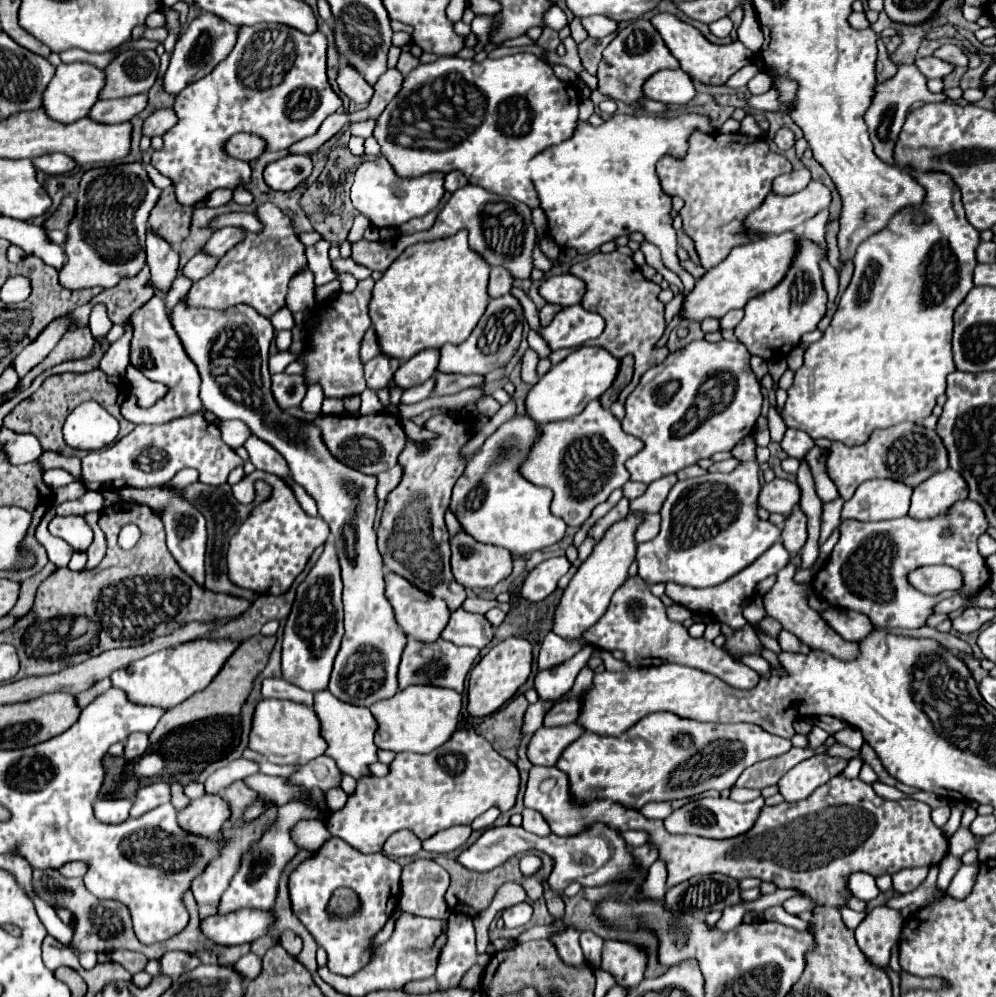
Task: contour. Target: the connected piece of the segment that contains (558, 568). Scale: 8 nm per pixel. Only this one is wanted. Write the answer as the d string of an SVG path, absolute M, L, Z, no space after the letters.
M558 556L558 558L550 558L542 564L538 564L536 568L532 568L520 588L522 598L530 600L530 602L540 602L546 596L550 596L556 590L558 578L564 576L570 568L570 562L566 560L566 556Z

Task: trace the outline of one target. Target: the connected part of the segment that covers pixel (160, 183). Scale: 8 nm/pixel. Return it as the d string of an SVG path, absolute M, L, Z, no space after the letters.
M148 164L148 166L146 166L146 172L148 172L150 180L152 180L152 182L154 182L158 188L162 188L162 190L164 190L166 186L170 186L170 184L172 184L172 180L170 180L168 176L160 174L160 172L158 172L158 170L156 170L152 164Z

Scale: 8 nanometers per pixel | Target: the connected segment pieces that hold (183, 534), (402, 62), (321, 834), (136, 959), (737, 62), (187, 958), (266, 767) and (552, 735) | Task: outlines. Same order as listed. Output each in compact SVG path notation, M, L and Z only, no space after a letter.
M122 488L122 500L146 504L150 508L164 508L162 522L166 526L166 542L168 550L178 562L178 566L198 584L204 586L204 550L206 550L206 520L204 516L188 502L184 502L176 490L170 488Z
M404 50L404 52L400 54L400 60L398 60L398 66L396 66L396 68L398 68L402 74L408 74L408 72L412 72L418 64L420 64L420 60L418 60L416 56L412 56L410 50Z
M318 818L298 820L296 826L292 826L290 836L292 836L294 844L300 846L300 850L310 850L310 852L318 850L330 838L324 822Z
M116 950L116 952L112 952L112 960L122 964L130 974L140 972L144 968L144 964L146 964L144 954L132 952L132 950Z
M656 14L652 18L652 24L662 34L670 52L678 58L680 68L686 74L690 74L690 78L696 80L696 82L710 84L710 86L722 86L736 70L740 70L744 64L754 62L754 54L748 48L744 48L744 44L740 40L734 40L732 44L726 44L726 46L724 44L714 44L714 42L706 40L700 30L696 30L694 26L678 20L672 14Z
M166 952L162 958L158 958L158 964L160 964L162 974L178 978L180 974L196 968L200 962L198 962L198 958L194 958L186 952Z
M263 762L260 766L260 771L264 774L271 776L284 776L289 777L290 774L294 774L300 766L282 766L282 764L272 764L270 762Z
M578 724L568 726L554 726L554 728L540 728L528 742L526 756L532 764L540 766L554 766L560 758L562 750L572 744L578 736L584 734L584 728Z

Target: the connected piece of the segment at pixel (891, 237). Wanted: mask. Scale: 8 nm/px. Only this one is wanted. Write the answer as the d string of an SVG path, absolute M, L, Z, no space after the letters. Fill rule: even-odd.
M902 166L902 170L906 170L926 190L926 196L924 196L922 204L920 206L906 206L906 208L902 208L900 212L896 212L892 216L892 220L888 222L886 228L882 228L880 232L872 234L868 240L864 240L858 246L858 252L854 256L854 276L852 276L848 288L844 290L842 298L838 302L838 308L836 308L836 312L832 316L832 322L826 328L822 340L818 340L818 342L814 342L814 344L810 344L806 348L806 352L804 352L804 364L796 370L794 384L788 390L788 400L786 400L784 410L782 410L784 424L788 428L804 430L814 440L816 438L828 438L828 440L844 442L848 446L856 446L856 444L864 444L870 438L872 430L890 428L890 426L900 424L900 422L920 424L924 418L928 418L932 414L932 408L936 406L936 398L940 394L944 394L944 390L946 390L946 376L956 370L954 362L952 362L952 350L950 350L950 342L952 342L952 314L954 314L954 308L964 300L964 296L974 286L972 284L972 270L978 264L976 262L976 254L974 254L976 246L980 244L978 230L974 226L970 226L970 222L964 216L964 208L962 208L962 202L960 202L960 190L958 190L956 182L952 180L952 176L948 176L944 172L934 172L934 170L918 172L918 170L912 170L912 166ZM916 216L924 216L926 222L918 224L914 220Z

